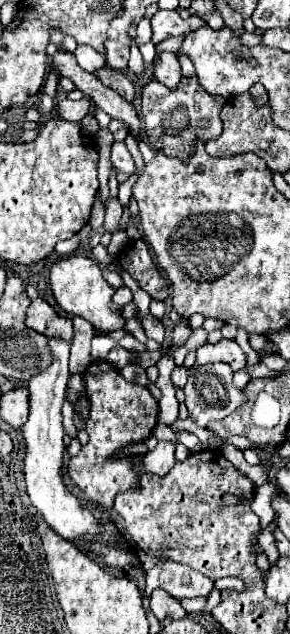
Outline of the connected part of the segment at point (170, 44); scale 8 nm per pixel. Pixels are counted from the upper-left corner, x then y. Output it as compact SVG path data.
M181 35L179 37L169 37L164 41L160 42L158 45L156 45L156 57L153 63L157 65L157 61L159 61L158 54L163 51L177 53L181 47L181 43L183 42L184 38L185 35Z

